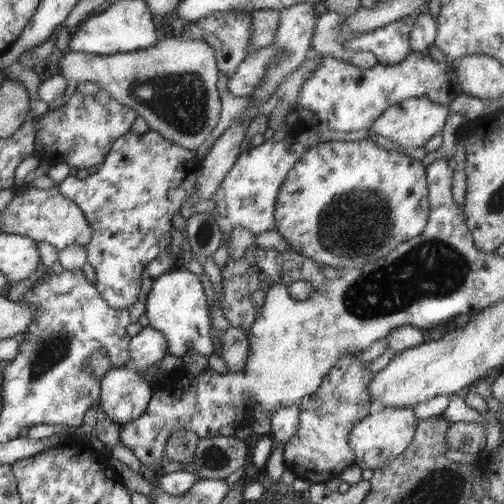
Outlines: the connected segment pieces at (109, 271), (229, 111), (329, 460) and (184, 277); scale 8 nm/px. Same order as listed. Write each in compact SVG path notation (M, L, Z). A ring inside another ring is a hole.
M130 130L112 143L96 174L80 179L72 173L57 184L57 190L82 210L92 228L92 239L85 247L87 262L96 272L95 286L99 294L111 308L126 309L138 300L142 271L171 244L171 221L179 213L186 196L194 194L200 162L195 151L166 139L159 132L150 130L136 134Z
M219 69L218 73L218 95L221 100L220 119L216 123L216 127L212 129L212 134L220 136L228 127L234 125L240 115L246 113L246 107L250 107L250 100L248 97L232 96L226 86L228 85L228 77Z
M360 352L346 353L328 371L318 390L304 395L299 404L299 429L284 445L285 466L297 478L326 483L353 465L355 455L348 444L348 433L354 424L369 415L368 384L372 380L374 374L369 364L360 361Z
M175 267L154 280L146 298L146 317L149 326L162 332L168 340L168 353L182 357L186 352L198 352L209 356L216 352L210 338L211 320L209 318L208 296L200 281L200 276L188 269Z

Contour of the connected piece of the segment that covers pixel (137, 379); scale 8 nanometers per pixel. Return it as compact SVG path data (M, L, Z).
M128 366L108 369L100 388L98 404L119 425L142 416L152 396L151 377Z

